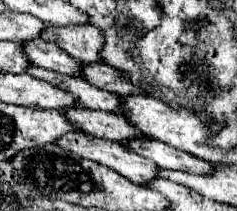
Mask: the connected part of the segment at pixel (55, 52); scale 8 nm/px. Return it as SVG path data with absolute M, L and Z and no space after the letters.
M34 39L34 43L20 43L20 47L26 47L26 55L30 55L30 63L38 67L64 75L78 75L80 71L78 61L72 59L66 51L62 51L56 43Z

